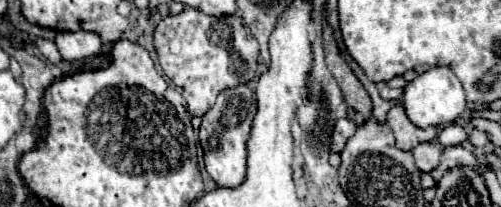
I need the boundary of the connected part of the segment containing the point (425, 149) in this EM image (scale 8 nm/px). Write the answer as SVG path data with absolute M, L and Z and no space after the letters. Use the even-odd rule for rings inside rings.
M423 142L423 144L413 148L413 156L415 156L417 168L421 172L431 172L435 168L435 164L439 164L441 150L435 144L431 144L431 142Z

